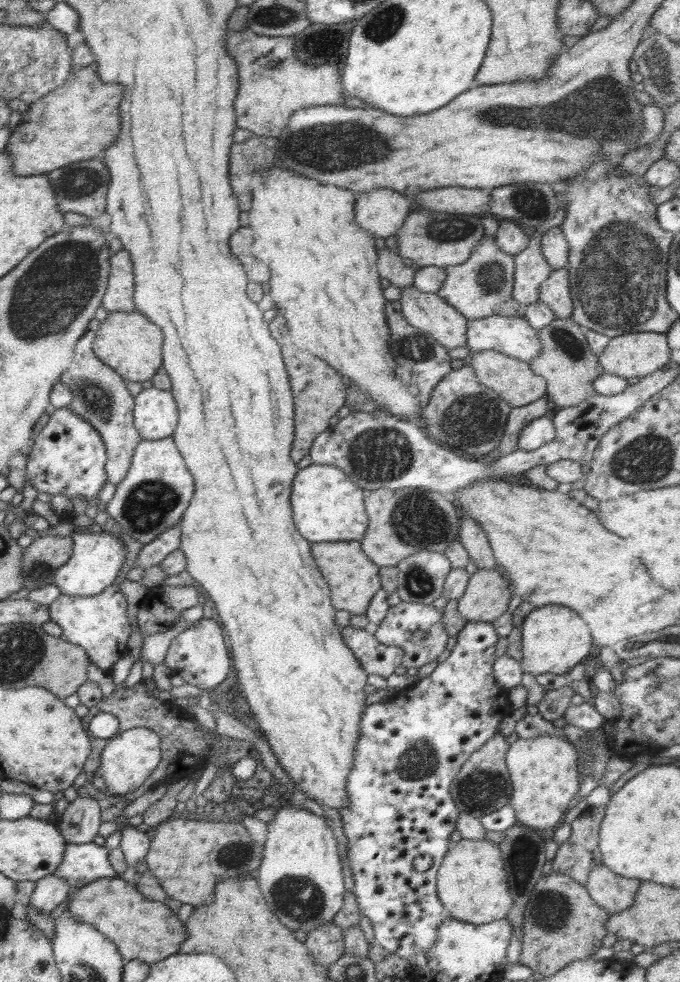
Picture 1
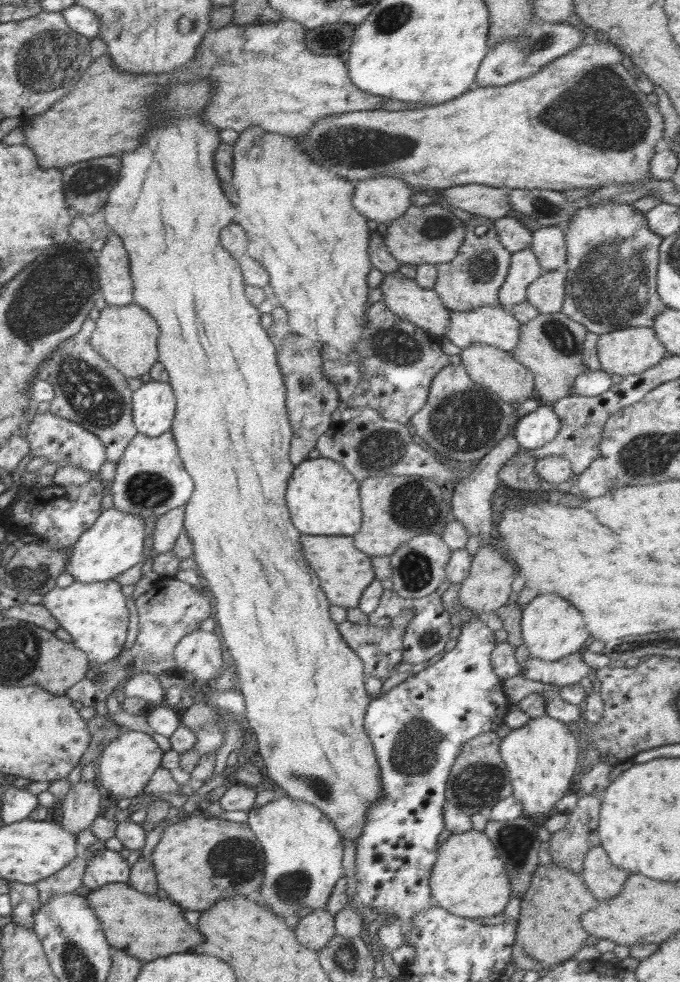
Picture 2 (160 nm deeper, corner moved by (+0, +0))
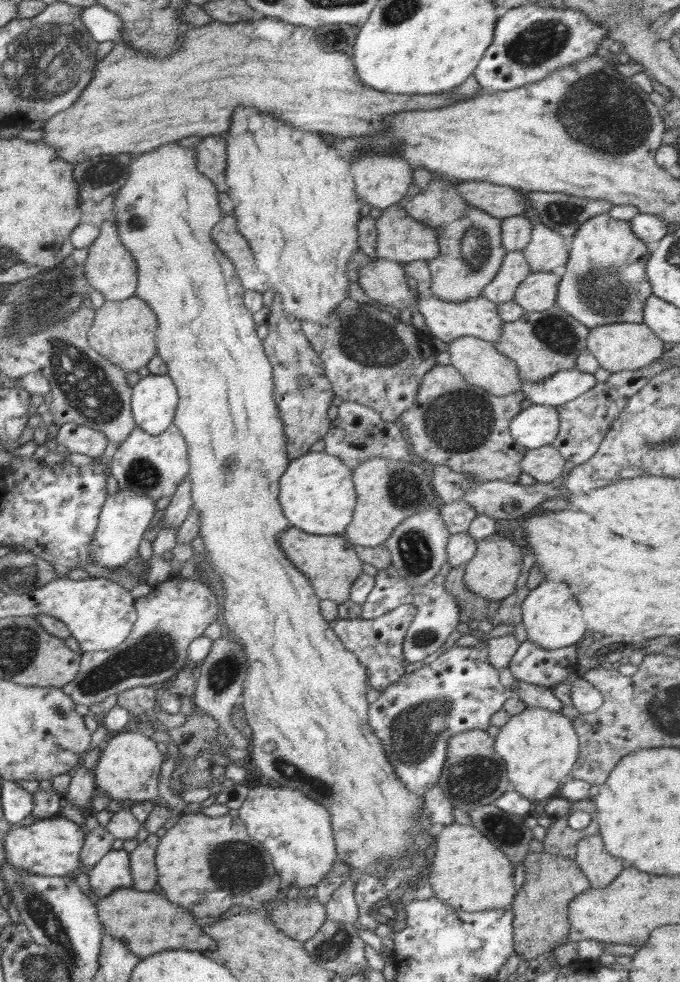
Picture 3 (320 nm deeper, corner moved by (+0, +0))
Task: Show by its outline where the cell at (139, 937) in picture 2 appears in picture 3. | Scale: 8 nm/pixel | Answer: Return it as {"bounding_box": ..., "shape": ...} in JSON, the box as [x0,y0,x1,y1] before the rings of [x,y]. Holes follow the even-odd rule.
{"bounding_box":[96,888,216,959],"shape":[[[120,888],[112,892],[112,895],[100,898],[96,906],[103,932],[121,940],[142,959],[167,950],[216,950],[214,940],[200,930],[200,926],[194,922],[194,916],[188,910],[176,910],[172,902],[168,902],[156,892]]]}

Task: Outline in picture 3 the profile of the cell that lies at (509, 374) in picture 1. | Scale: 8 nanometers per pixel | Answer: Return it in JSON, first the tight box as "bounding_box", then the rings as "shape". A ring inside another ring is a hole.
{"bounding_box":[442,336,523,396],"shape":[[[463,336],[442,346],[450,352],[450,364],[464,377],[464,381],[473,386],[480,386],[493,396],[508,396],[521,390],[523,381],[516,363],[504,356],[493,343],[480,340],[475,336]]]}

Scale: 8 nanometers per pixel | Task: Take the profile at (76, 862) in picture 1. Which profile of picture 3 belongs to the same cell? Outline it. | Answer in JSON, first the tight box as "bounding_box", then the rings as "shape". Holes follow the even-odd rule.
{"bounding_box":[86,849,133,899],"shape":[[[123,849],[110,850],[86,874],[92,891],[99,899],[112,895],[117,889],[133,886],[129,854]]]}

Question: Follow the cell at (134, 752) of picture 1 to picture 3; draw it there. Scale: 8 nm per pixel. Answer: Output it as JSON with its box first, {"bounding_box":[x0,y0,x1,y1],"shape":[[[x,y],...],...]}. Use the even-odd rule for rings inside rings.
{"bounding_box":[91,731,164,804],"shape":[[[142,731],[112,734],[103,744],[96,766],[91,769],[98,792],[123,800],[127,804],[145,800],[159,801],[158,775],[164,756],[156,747],[157,742]]]}

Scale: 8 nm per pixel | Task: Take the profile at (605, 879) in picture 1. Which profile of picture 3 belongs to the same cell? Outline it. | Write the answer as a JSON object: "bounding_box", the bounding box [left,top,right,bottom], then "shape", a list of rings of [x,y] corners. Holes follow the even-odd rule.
{"bounding_box":[575,833,624,888],"shape":[[[599,833],[585,836],[576,843],[575,862],[592,888],[608,888],[624,868],[620,860],[606,851]]]}

